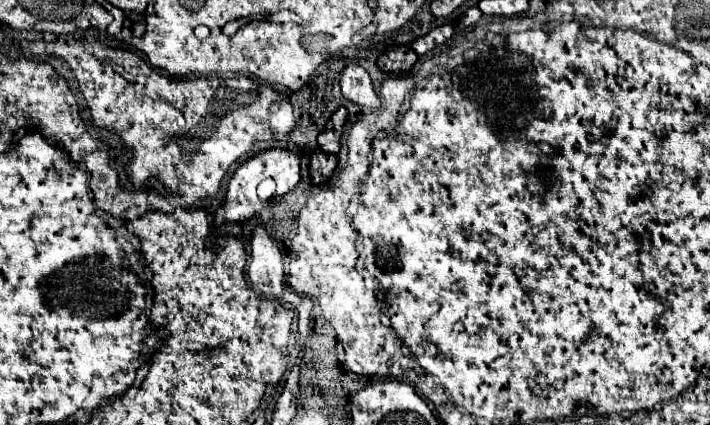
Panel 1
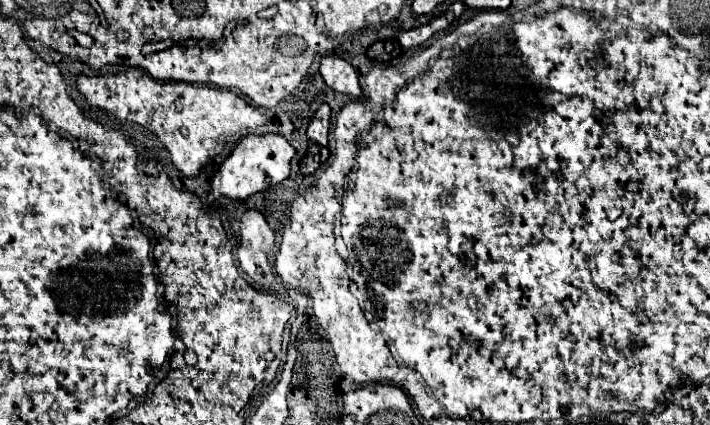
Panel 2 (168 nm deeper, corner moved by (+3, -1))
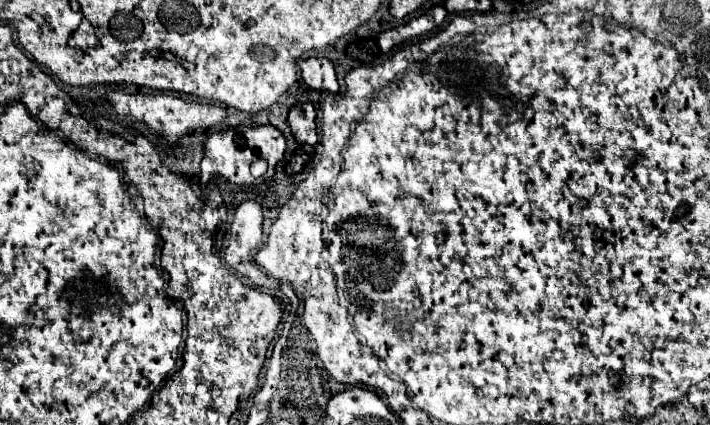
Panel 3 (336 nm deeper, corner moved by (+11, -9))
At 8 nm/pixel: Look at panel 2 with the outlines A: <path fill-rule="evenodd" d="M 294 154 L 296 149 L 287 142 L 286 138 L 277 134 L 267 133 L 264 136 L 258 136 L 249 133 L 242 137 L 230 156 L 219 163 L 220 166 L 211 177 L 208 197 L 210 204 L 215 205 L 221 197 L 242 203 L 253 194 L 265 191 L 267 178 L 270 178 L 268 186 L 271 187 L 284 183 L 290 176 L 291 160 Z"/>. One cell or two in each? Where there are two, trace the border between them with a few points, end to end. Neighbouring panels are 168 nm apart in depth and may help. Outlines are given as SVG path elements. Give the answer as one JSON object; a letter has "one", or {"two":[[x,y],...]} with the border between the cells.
{"A":"one"}

